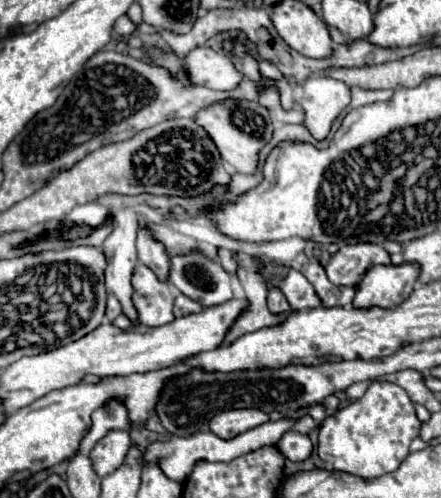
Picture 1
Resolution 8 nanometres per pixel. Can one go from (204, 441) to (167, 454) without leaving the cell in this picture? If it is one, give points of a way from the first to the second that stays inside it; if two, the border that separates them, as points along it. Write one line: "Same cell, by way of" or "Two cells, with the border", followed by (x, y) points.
Same cell, by way of (169, 449)

